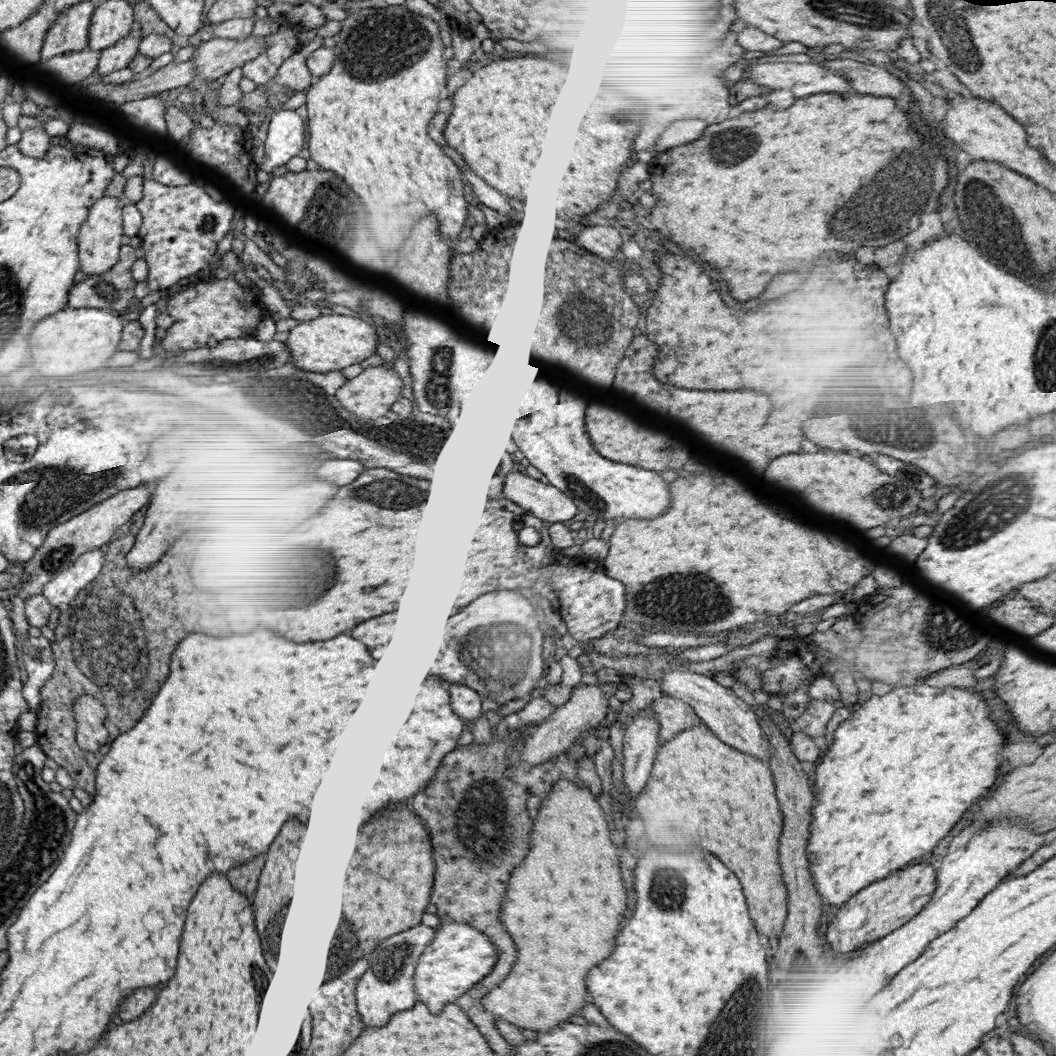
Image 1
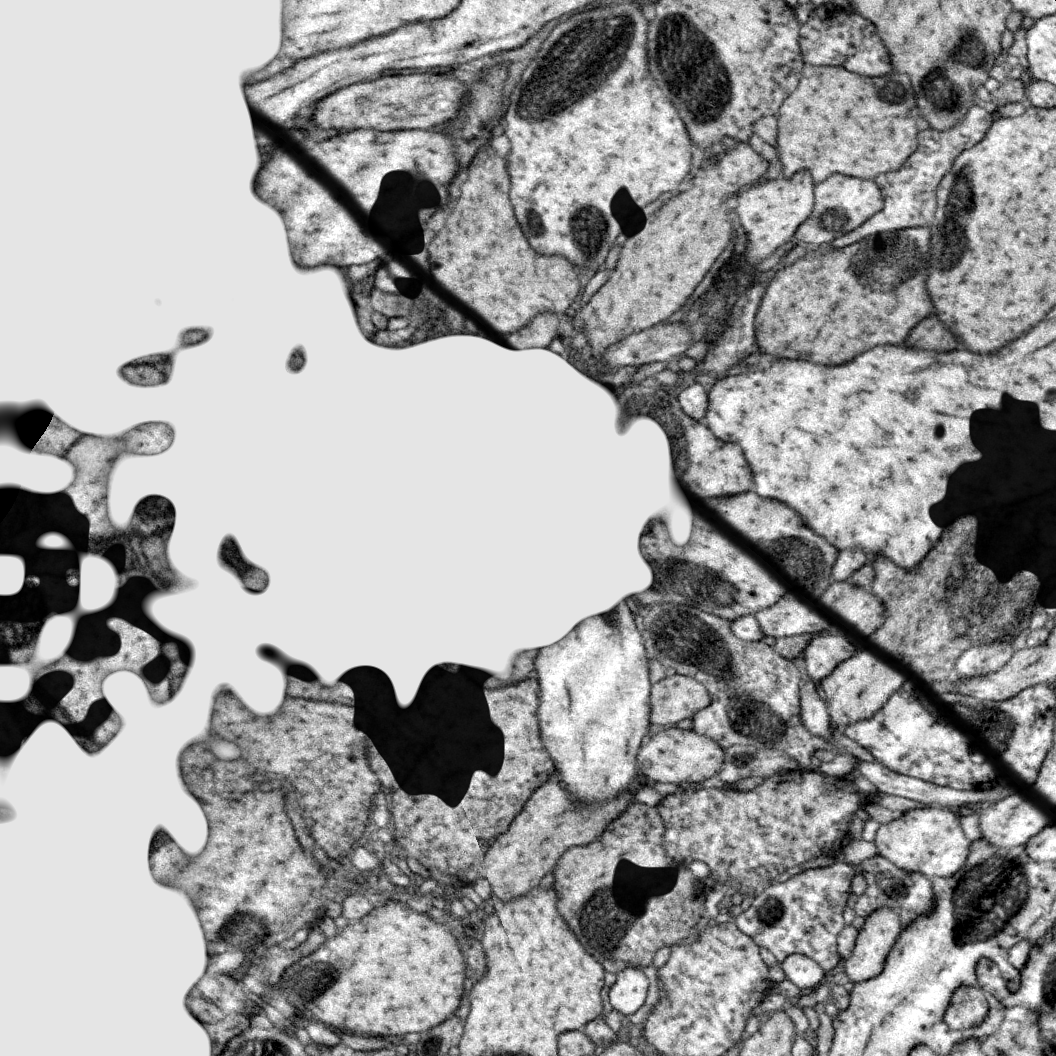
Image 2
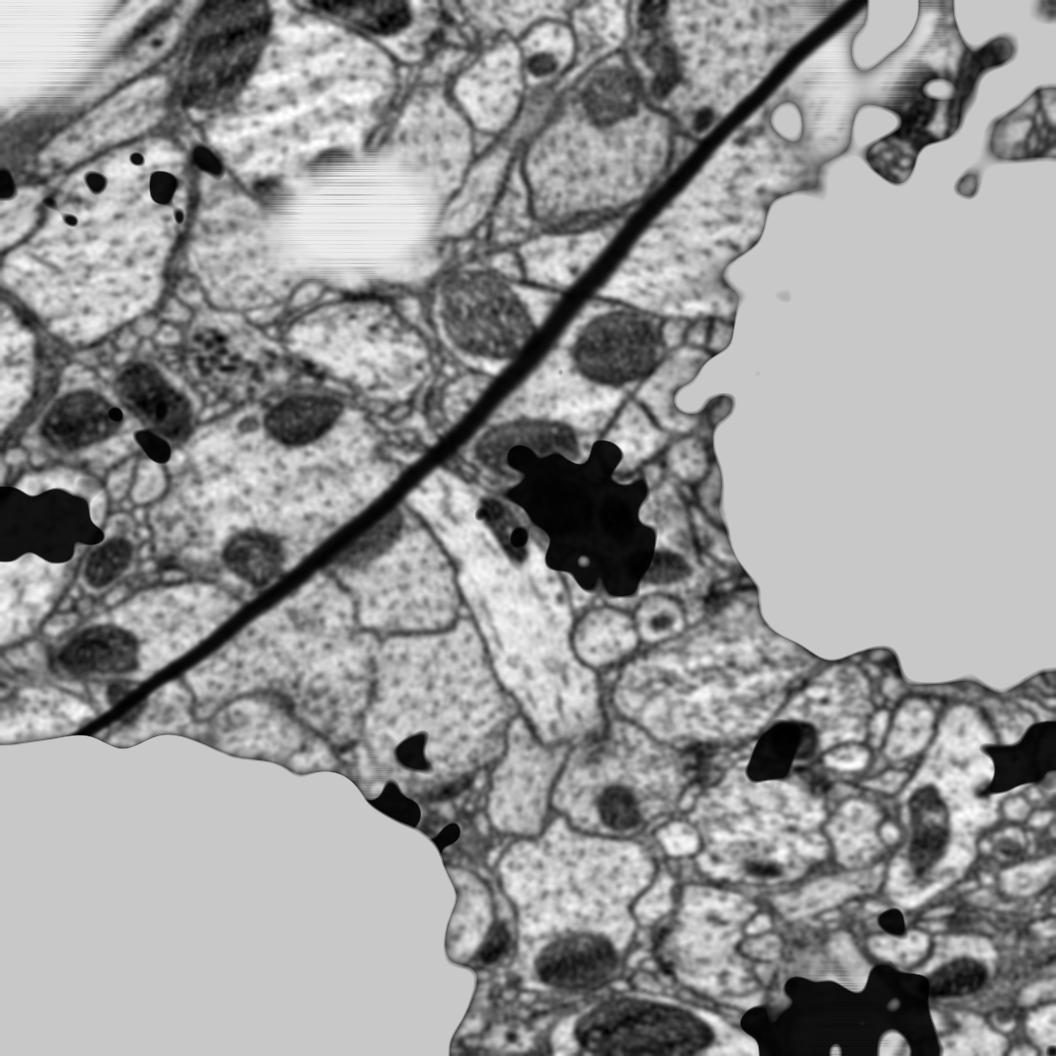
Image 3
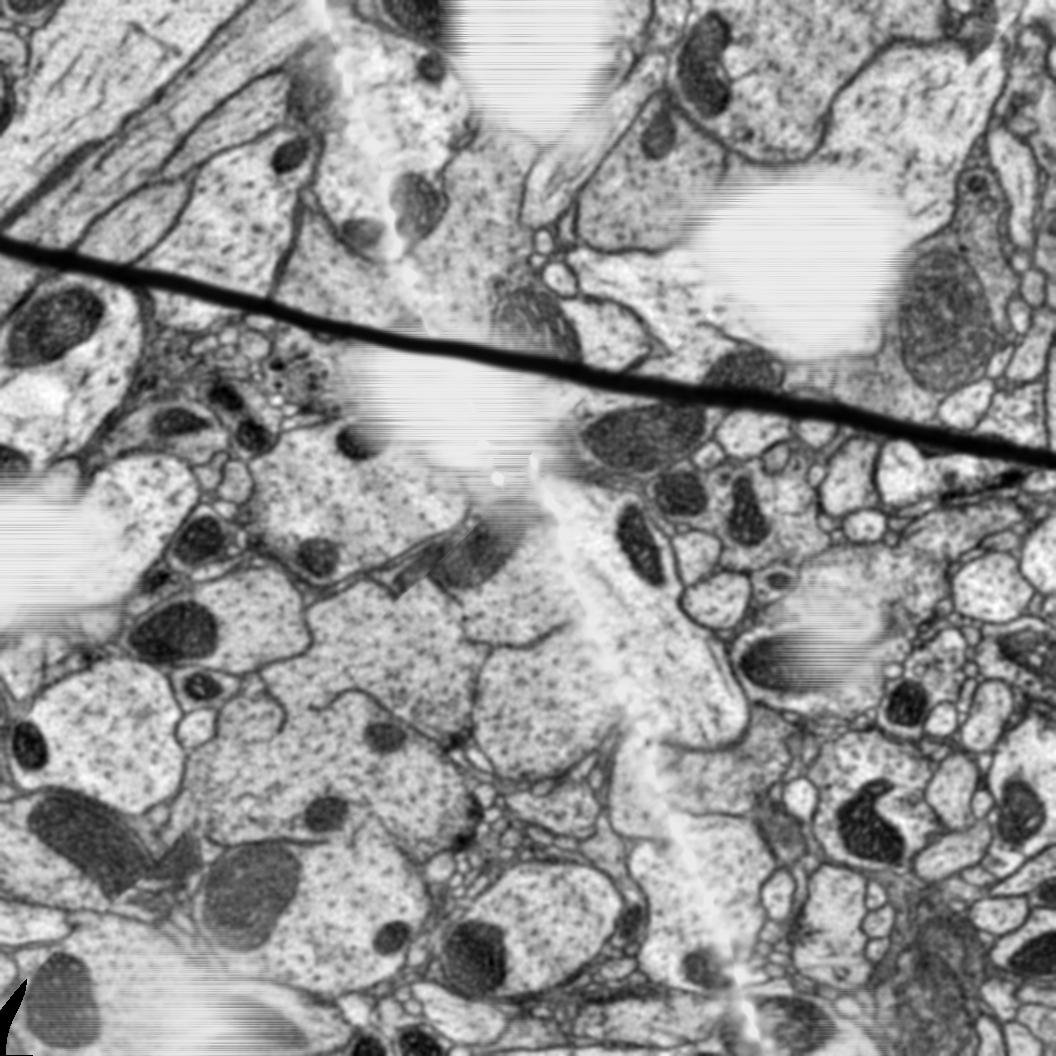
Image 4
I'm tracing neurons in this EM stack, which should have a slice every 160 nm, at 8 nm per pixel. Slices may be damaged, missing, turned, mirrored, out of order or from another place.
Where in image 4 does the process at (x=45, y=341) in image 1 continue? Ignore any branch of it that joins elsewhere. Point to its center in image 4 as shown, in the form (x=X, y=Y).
(x=991, y=590)

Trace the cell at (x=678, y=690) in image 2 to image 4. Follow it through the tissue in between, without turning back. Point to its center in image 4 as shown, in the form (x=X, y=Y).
(x=696, y=553)

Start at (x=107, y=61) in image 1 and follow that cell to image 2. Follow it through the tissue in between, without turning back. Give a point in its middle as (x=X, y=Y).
(x=991, y=902)

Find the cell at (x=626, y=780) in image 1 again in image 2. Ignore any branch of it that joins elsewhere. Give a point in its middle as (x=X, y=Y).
(x=539, y=335)

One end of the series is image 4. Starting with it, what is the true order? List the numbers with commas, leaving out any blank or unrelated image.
4, 3, 2, 1

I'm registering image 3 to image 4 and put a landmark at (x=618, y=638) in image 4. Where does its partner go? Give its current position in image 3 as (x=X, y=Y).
(x=514, y=668)

